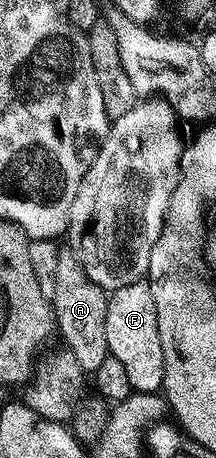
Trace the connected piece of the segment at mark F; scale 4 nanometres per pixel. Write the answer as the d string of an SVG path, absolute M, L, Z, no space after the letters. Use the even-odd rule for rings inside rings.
M145 281L125 285L121 289L110 292L105 313L105 341L107 354L117 357L129 377L132 391L149 393L158 392L163 386L165 377L165 353L161 353L161 333L157 333L157 305L153 301L151 289L145 289Z

